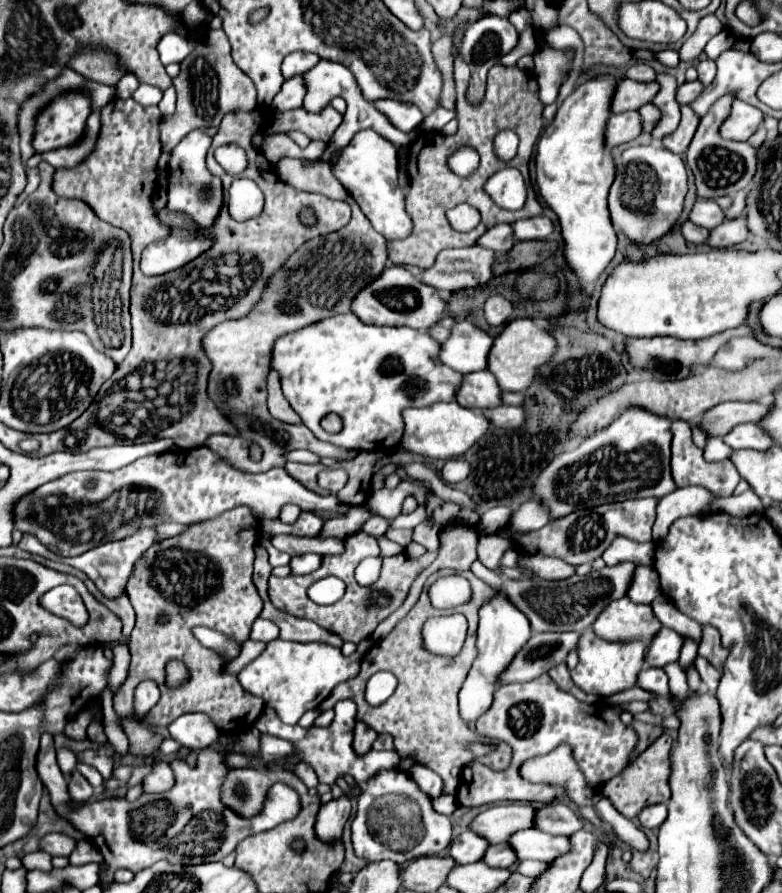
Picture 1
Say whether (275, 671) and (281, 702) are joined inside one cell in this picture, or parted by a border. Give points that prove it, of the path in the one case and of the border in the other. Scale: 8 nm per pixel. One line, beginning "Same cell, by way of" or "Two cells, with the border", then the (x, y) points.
Same cell, by way of (276, 690), (283, 694), (283, 704)

